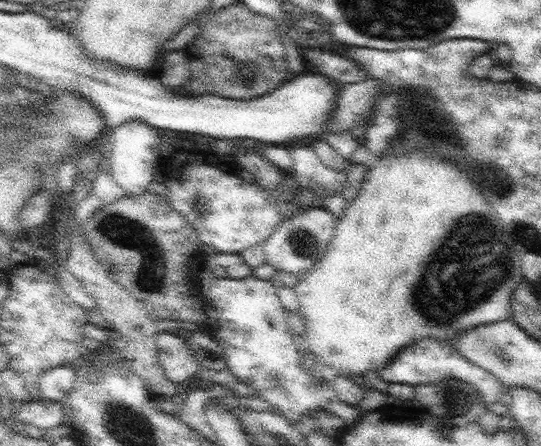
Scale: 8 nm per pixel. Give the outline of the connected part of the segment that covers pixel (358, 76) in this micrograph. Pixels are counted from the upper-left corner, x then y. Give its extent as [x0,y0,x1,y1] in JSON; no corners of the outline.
[302,47,367,87]

